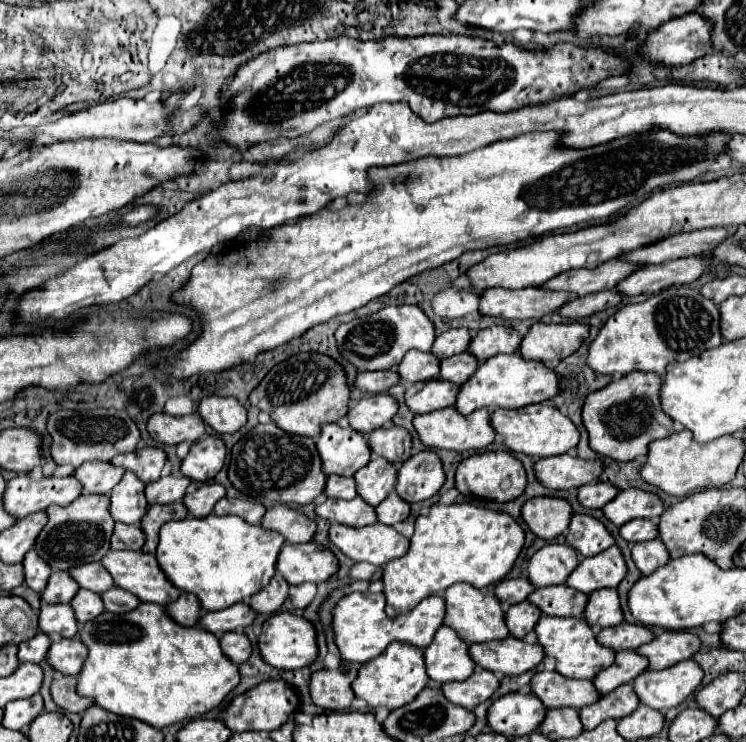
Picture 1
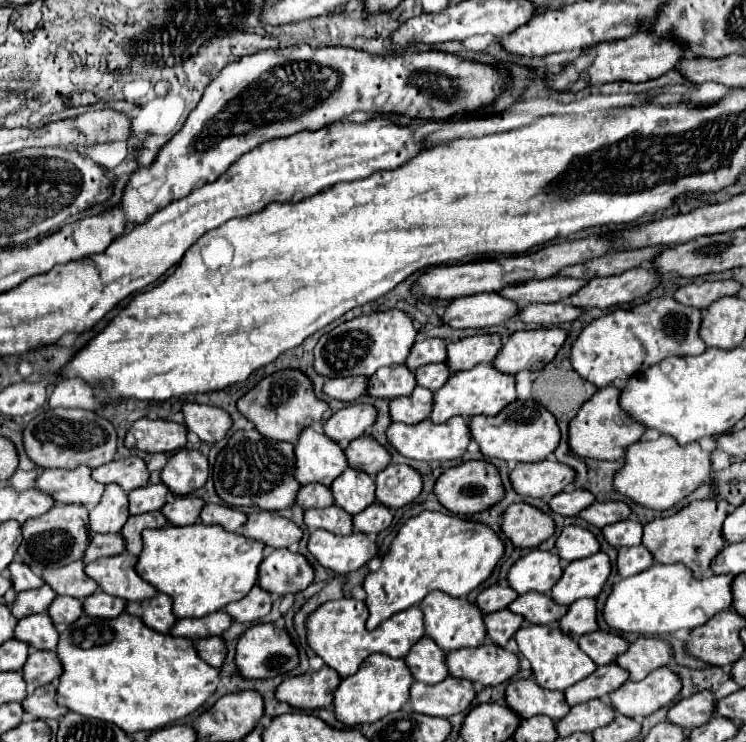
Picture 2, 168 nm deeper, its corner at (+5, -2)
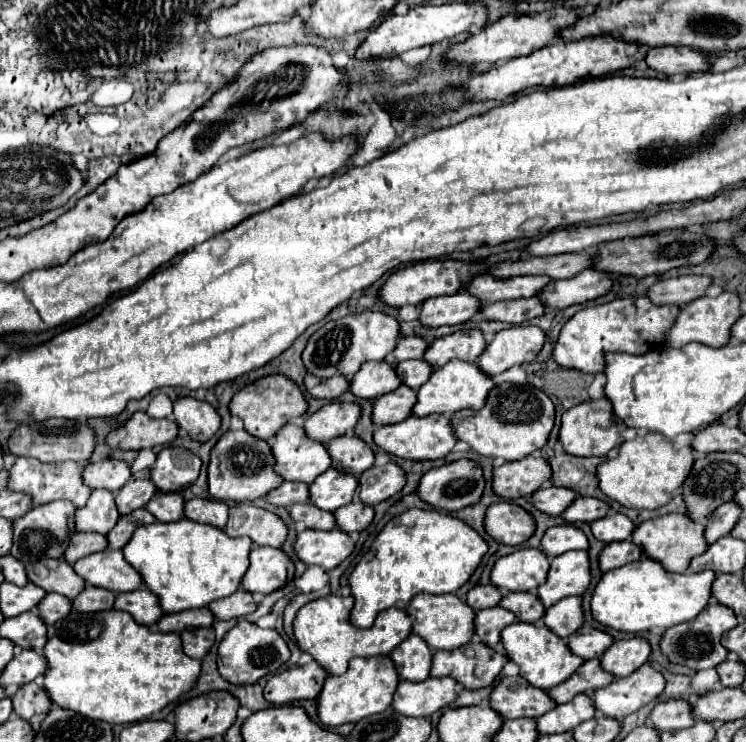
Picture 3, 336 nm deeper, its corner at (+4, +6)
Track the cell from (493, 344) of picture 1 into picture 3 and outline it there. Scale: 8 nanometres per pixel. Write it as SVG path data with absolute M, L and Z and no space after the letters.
M462 330L450 336L436 338L428 346L424 360L430 362L434 368L448 364L452 358L476 362L478 356L484 352L484 348L486 348L486 340L480 330Z

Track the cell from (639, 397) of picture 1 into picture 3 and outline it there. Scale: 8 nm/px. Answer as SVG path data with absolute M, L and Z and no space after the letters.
M608 398L586 400L562 414L562 446L568 454L574 456L606 456L612 448L618 448L624 432L624 422L612 420L612 404Z

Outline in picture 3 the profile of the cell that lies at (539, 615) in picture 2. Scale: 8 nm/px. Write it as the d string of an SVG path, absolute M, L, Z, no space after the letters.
M510 592L500 600L500 606L514 612L518 620L532 622L532 624L542 620L542 616L546 612L540 598L532 592Z

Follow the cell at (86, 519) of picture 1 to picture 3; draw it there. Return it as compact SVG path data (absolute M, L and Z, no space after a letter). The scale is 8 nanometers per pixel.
M56 500L56 502L34 506L28 514L16 518L14 520L14 546L10 554L24 564L32 564L42 556L62 558L70 544L70 534L72 534L68 512L76 512L76 506L66 500Z

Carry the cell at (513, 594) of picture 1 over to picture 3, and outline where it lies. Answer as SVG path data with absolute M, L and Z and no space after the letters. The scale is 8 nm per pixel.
M494 584L474 586L474 588L468 592L468 605L474 608L474 610L494 607L500 600L502 600L500 588L494 586Z

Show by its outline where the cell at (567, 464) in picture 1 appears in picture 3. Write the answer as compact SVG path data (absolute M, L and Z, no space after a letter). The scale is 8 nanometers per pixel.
M526 456L522 460L506 462L500 468L494 468L494 492L502 498L532 496L538 488L538 482L550 480L552 468L544 458Z

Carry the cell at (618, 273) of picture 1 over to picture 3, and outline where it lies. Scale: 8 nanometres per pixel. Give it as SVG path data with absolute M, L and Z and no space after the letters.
M484 274L474 278L468 284L468 292L478 296L482 302L498 302L498 300L516 300L516 298L532 298L546 288L552 278L544 276L514 276L514 278L496 278L492 274Z

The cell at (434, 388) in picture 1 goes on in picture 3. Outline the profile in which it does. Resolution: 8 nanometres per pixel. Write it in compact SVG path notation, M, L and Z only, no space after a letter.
M402 384L394 392L388 392L380 398L376 398L374 410L372 410L374 426L396 424L396 422L408 418L412 414L412 406L416 404L416 398L418 398L416 390L408 388L406 384Z

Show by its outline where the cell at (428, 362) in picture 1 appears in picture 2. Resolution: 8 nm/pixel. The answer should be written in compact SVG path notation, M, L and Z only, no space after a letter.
M393 364L379 368L371 378L367 386L367 394L373 398L399 398L411 394L415 388L413 372L405 364Z

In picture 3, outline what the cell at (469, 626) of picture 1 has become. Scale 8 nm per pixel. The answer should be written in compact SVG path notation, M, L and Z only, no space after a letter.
M426 592L416 594L416 598L412 598L410 606L406 608L406 612L412 618L412 632L422 636L434 652L460 648L474 636L476 612L466 602L462 602L456 594L440 594L440 596L426 594Z

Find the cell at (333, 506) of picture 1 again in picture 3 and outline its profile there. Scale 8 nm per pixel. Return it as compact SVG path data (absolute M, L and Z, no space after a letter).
M312 502L290 506L290 516L296 522L302 522L306 528L314 528L314 530L332 530L332 528L336 528L334 514L314 506Z

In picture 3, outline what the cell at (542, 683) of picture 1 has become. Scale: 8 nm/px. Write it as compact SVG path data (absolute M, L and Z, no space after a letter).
M520 676L502 678L490 694L490 706L504 718L538 718L558 704L546 690L530 686Z

